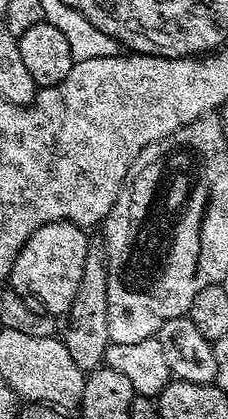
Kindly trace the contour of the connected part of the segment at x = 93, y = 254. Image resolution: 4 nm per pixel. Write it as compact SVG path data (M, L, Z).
M91 245L84 261L84 277L80 277L76 297L72 301L68 314L65 316L66 335L64 342L72 361L81 371L91 372L103 366L106 350L111 341L108 337L108 273L106 272L106 255L101 246Z

